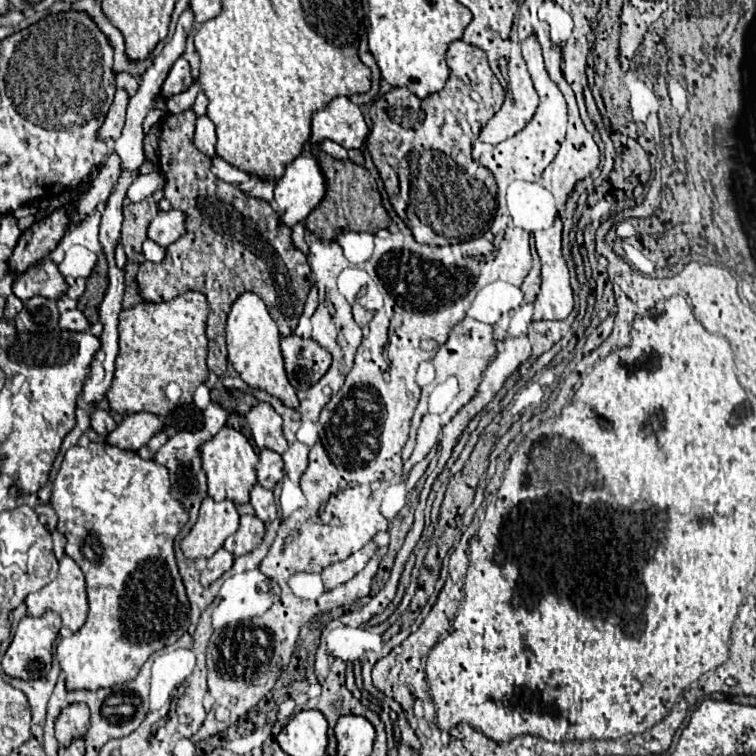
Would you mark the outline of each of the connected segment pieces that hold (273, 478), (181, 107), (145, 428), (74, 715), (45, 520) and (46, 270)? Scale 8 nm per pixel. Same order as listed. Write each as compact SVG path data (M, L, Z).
M263 449L259 453L259 465L257 465L259 485L263 485L265 489L273 489L283 477L285 477L285 469L283 469L281 455L275 451Z
M193 83L187 91L183 91L183 93L179 93L179 95L173 95L173 97L167 101L169 113L177 113L177 115L179 115L179 113L187 111L187 109L193 105L197 93L199 93L199 87L197 87L197 83Z
M133 413L133 415L127 415L117 425L117 429L107 435L107 443L119 449L137 451L139 447L147 445L149 439L155 433L159 433L163 427L165 425L161 423L161 419L153 413Z
M75 703L69 705L57 719L55 723L55 737L59 741L59 745L67 747L71 745L73 739L81 739L85 737L89 729L89 709L83 703Z
M49 503L37 505L37 507L35 507L35 513L37 513L39 521L41 521L49 531L55 531L55 525L57 525L57 513L55 513L55 509L53 509Z
M47 257L31 265L27 271L23 271L13 285L13 293L21 301L27 301L35 295L57 301L63 297L65 291L67 291L65 277L59 273L57 263L53 263Z

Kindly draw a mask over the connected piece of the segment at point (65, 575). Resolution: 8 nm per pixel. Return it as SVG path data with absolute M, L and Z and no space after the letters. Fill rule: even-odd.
M63 557L59 561L59 575L55 581L51 581L49 585L45 585L43 589L35 591L35 593L29 593L27 599L27 611L31 617L41 617L45 611L55 611L61 615L63 619L63 627L67 627L69 631L79 631L83 625L85 625L85 619L87 619L87 611L89 611L89 603L87 603L87 593L85 593L85 575L83 571L79 569L79 565L71 559L71 557Z

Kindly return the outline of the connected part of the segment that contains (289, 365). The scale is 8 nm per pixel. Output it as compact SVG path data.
M295 333L281 339L281 351L289 383L295 389L313 387L331 365L331 355L323 347L319 347L313 339L303 339Z

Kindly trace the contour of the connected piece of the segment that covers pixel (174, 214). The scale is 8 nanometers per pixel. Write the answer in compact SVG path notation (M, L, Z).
M159 211L151 225L149 225L149 239L153 239L155 243L163 245L163 247L169 247L173 241L177 241L183 233L185 233L185 221L187 221L187 215L183 211Z

